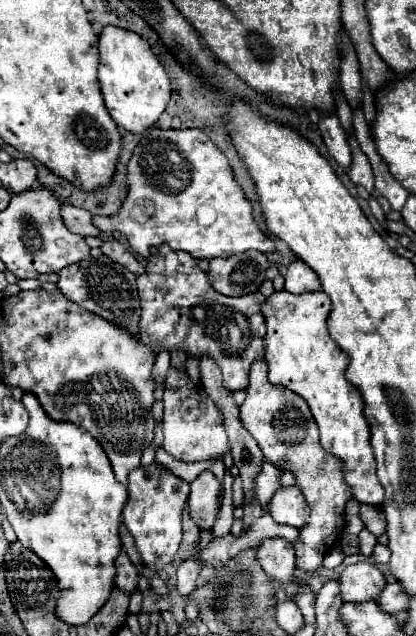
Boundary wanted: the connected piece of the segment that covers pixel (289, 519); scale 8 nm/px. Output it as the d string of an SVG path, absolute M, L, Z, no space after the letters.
M296 485L276 489L274 497L268 501L268 511L276 523L286 523L292 527L300 527L308 519L308 505L304 505L304 497Z

